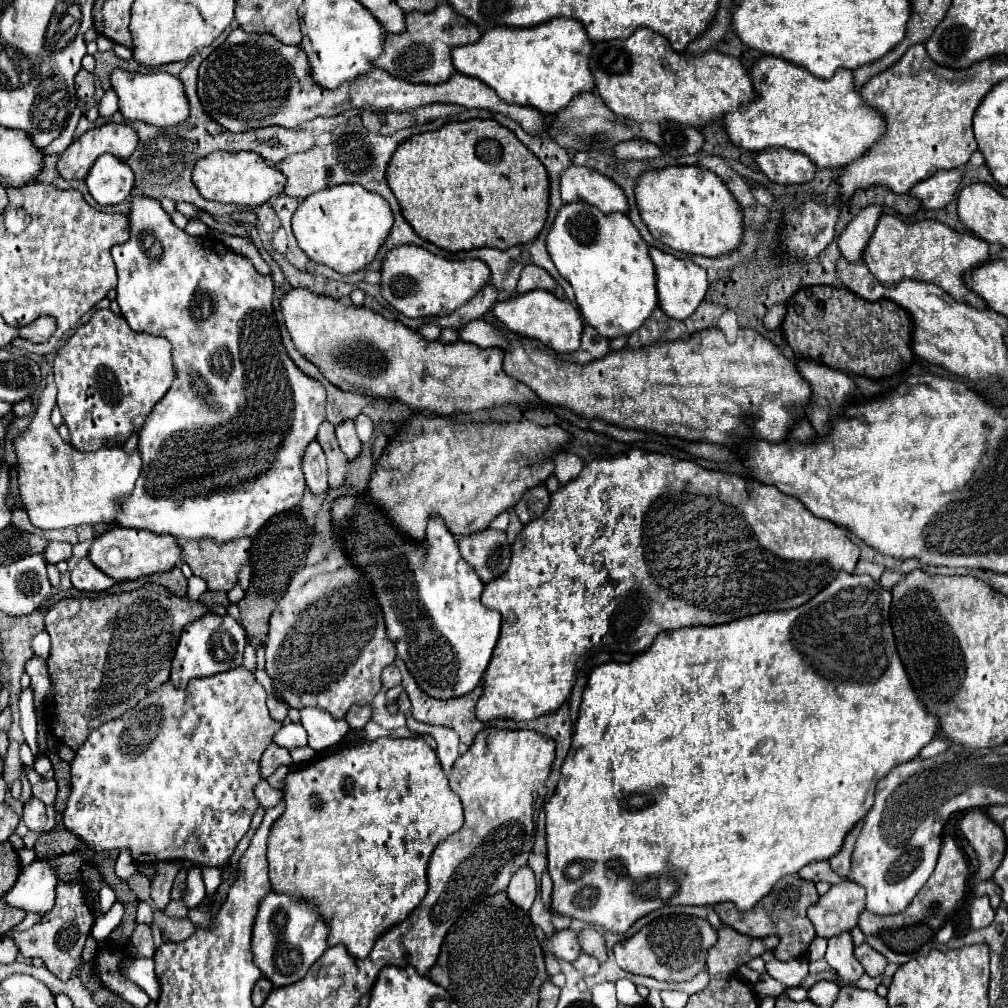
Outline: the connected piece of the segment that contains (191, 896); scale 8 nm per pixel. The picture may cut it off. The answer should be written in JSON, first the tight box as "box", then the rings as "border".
{"box":[184,867,206,909],"border":[[[192,867],[188,871],[188,889],[186,889],[186,895],[184,895],[184,903],[192,909],[196,907],[198,903],[204,901],[206,897],[206,887],[204,887],[204,879],[202,879],[202,869],[200,867]]]}

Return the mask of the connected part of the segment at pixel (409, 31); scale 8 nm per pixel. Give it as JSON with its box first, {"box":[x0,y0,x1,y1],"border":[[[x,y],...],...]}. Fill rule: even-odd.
{"box":[374,3,480,83],"border":[[[440,3],[434,11],[422,15],[418,11],[412,11],[412,13],[406,13],[406,29],[402,33],[396,33],[396,35],[386,35],[384,37],[384,51],[380,53],[380,57],[374,59],[374,67],[380,67],[384,69],[386,73],[390,75],[396,75],[398,79],[406,79],[406,81],[424,81],[424,83],[442,83],[446,81],[452,73],[454,73],[454,65],[452,65],[452,49],[458,47],[458,45],[468,45],[468,43],[474,43],[474,39],[478,41],[480,37],[480,29],[470,23],[466,17],[458,15],[448,3]]]}

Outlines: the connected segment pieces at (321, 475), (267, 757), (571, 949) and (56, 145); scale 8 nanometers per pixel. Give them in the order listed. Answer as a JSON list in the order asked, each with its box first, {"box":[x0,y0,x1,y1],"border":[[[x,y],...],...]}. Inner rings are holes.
[{"box":[302,441,328,495],"border":[[[312,441],[302,457],[302,473],[306,479],[306,487],[312,495],[326,493],[328,489],[328,477],[326,477],[326,455],[322,447]]]},{"box":[260,747,292,779],"border":[[[282,747],[266,749],[262,759],[260,759],[260,775],[262,775],[262,779],[268,779],[282,765],[292,765],[290,753],[282,751]]]},{"box":[542,929,582,961],"border":[[[566,929],[566,931],[558,931],[554,937],[546,939],[542,943],[544,951],[556,955],[556,957],[562,957],[566,961],[576,961],[578,955],[582,953],[582,947],[578,943],[578,933],[572,931],[572,929]]]},{"box":[42,107,82,155],"border":[[[76,107],[74,115],[70,117],[70,123],[68,123],[66,131],[62,131],[62,135],[60,135],[60,137],[50,145],[50,147],[44,147],[44,149],[42,149],[42,151],[44,151],[44,155],[58,155],[58,153],[62,153],[62,151],[70,145],[70,141],[74,139],[74,137],[72,137],[72,133],[74,133],[74,129],[76,129],[76,123],[78,123],[80,115],[82,115],[82,111],[80,111],[80,107]]]}]

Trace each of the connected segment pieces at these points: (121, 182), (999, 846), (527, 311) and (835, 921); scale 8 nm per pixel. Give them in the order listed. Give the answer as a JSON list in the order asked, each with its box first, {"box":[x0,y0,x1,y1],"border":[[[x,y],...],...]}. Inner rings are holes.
[{"box":[86,155,134,205],"border":[[[102,155],[92,165],[86,185],[100,205],[116,205],[130,197],[134,189],[134,173],[114,155]]]},{"box":[960,811,1006,881],"border":[[[968,811],[960,821],[960,831],[974,847],[980,867],[978,879],[986,881],[994,875],[998,865],[1006,855],[1006,839],[1004,831],[998,823],[994,823],[984,811]]]},{"box":[492,289,584,353],"border":[[[536,289],[536,291],[528,291],[524,295],[514,295],[510,299],[498,301],[492,307],[492,315],[496,319],[500,319],[510,331],[532,337],[536,341],[542,341],[556,353],[572,353],[580,347],[580,337],[582,337],[582,329],[584,329],[584,319],[580,315],[580,311],[568,299],[558,299],[556,295],[552,295],[548,291]]]},{"box":[808,879,866,939],"border":[[[844,879],[842,883],[832,885],[830,891],[808,909],[816,935],[830,939],[842,931],[850,931],[858,923],[858,915],[864,909],[864,899],[866,891],[854,881]]]}]

